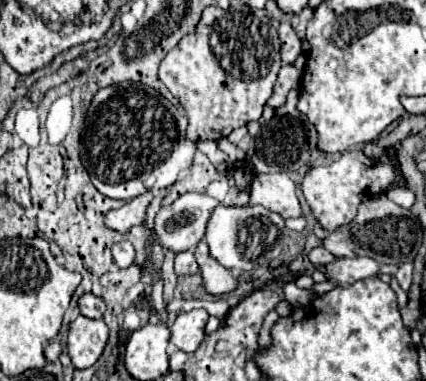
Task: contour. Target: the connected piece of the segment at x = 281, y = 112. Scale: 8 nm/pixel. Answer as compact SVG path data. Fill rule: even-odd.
M283 64L281 70L279 70L279 78L277 78L277 82L273 86L273 96L267 102L271 108L265 106L263 116L257 122L249 122L247 124L249 136L251 136L247 154L251 158L251 166L255 168L255 174L295 172L295 170L299 170L301 166L305 166L309 162L311 150L317 144L317 130L307 120L307 116L297 110L299 92L293 90L293 88L299 88L299 82L301 82L301 72L295 66ZM285 98L287 98L287 102L285 102Z

